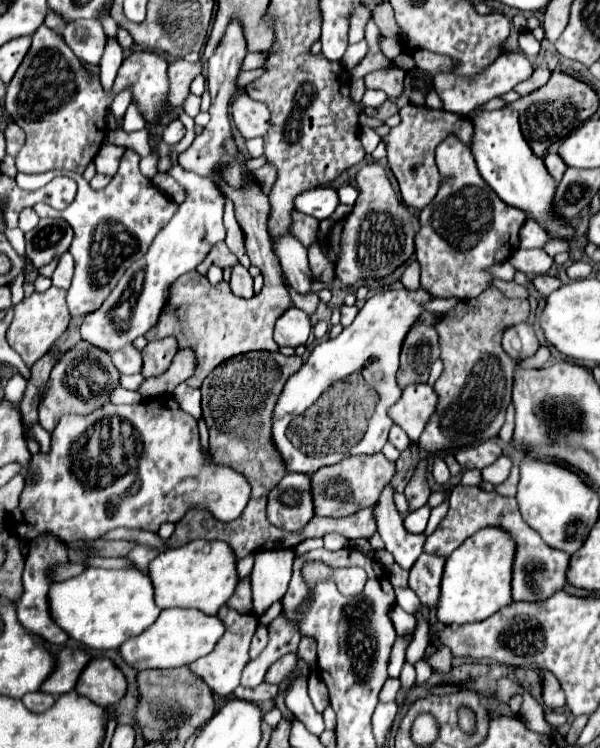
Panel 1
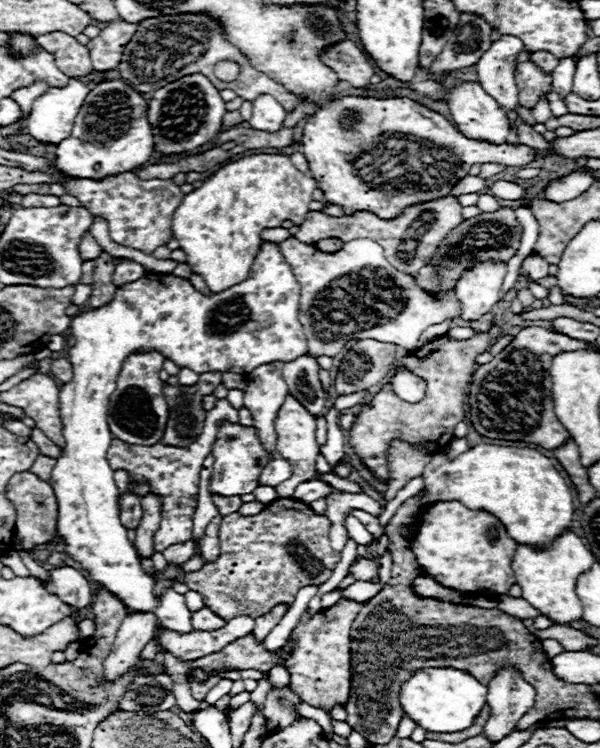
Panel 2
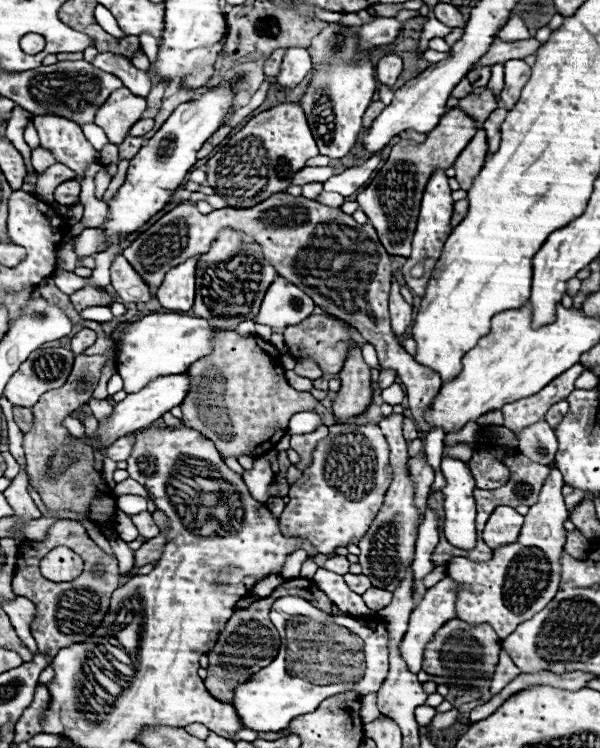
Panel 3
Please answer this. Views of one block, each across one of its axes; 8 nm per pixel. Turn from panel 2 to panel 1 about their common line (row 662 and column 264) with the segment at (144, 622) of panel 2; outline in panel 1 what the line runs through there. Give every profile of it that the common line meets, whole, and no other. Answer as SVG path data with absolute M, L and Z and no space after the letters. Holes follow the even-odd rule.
M238 94L232 102L232 118L244 138L264 136L270 128L268 106L252 100L248 94Z

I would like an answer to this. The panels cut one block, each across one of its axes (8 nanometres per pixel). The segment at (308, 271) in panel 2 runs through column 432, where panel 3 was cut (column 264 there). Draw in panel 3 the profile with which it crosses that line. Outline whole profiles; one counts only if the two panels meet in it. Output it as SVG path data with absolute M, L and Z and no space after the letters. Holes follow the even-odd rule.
M278 276L270 284L262 300L258 322L274 330L282 330L286 326L298 324L300 320L308 318L312 310L314 310L314 302L300 288Z

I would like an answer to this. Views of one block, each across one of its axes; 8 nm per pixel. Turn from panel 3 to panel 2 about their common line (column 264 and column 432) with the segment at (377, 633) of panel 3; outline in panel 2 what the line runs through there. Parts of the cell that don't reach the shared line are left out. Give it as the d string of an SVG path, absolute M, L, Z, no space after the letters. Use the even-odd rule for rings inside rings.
M422 668L416 670L400 688L400 706L404 714L426 732L460 732L468 728L486 704L486 686L464 670Z

